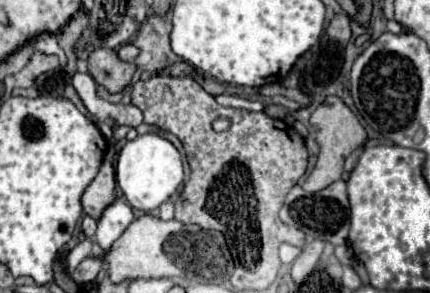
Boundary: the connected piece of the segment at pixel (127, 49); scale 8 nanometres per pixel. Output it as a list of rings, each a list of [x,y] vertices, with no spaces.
[[[127,43],[127,45],[119,47],[117,55],[119,55],[119,57],[125,61],[125,63],[133,63],[133,61],[137,59],[137,55],[139,55],[139,49],[137,49],[133,43]]]

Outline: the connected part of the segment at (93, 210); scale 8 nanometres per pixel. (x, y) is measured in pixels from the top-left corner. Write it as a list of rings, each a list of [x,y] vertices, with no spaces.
[[[105,161],[105,163],[101,163],[97,177],[87,185],[87,189],[81,197],[81,205],[87,215],[91,215],[93,219],[99,219],[103,209],[113,199],[115,199],[115,171],[113,171],[111,163]]]

